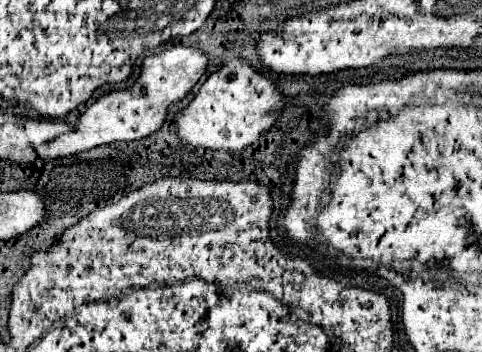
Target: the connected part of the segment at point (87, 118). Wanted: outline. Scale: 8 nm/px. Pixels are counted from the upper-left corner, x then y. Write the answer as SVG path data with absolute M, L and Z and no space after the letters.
M174 47L166 49L158 55L150 55L144 59L140 67L140 75L132 83L132 87L120 91L112 89L104 95L100 95L92 105L88 105L72 131L64 133L64 137L54 137L50 143L46 141L44 145L38 145L36 155L38 159L56 159L64 155L72 155L78 151L86 151L92 147L108 145L114 141L134 141L152 135L158 131L164 123L166 109L182 99L202 77L204 69L208 65L208 59L202 51L192 49L192 47Z

